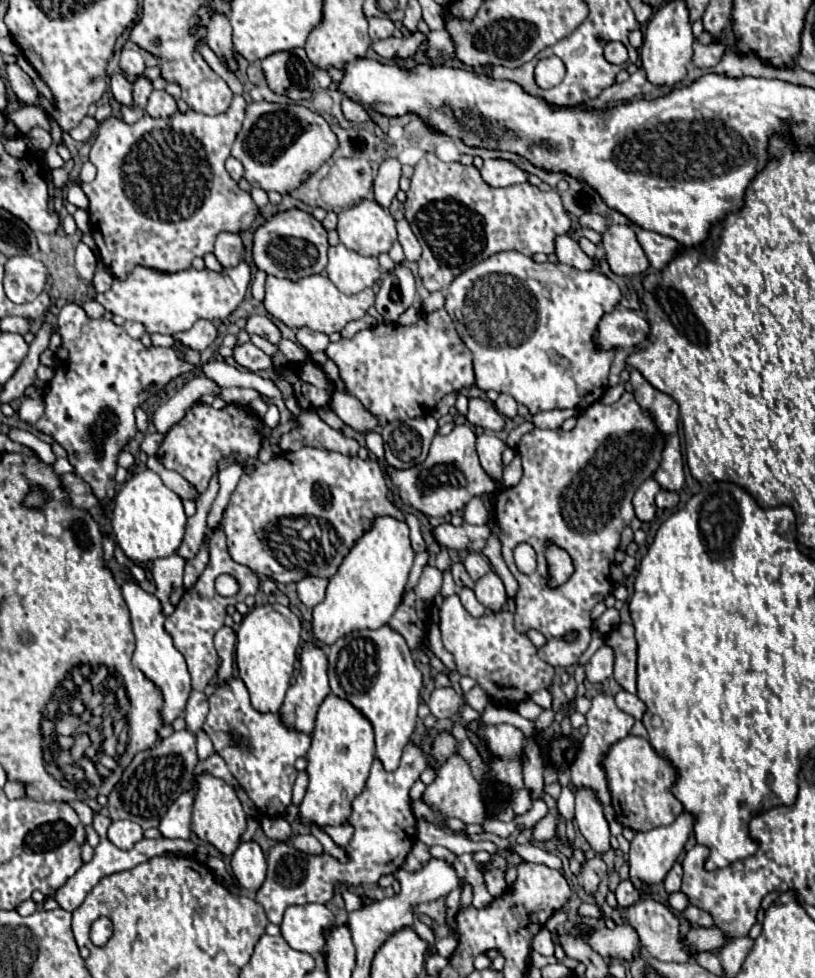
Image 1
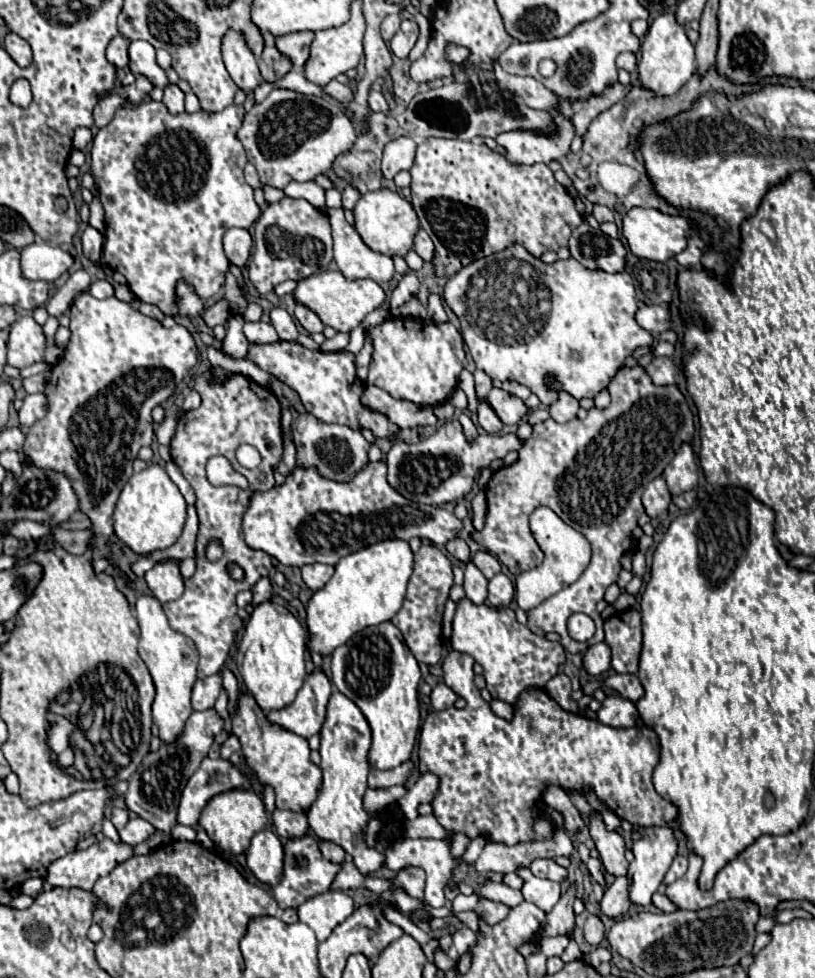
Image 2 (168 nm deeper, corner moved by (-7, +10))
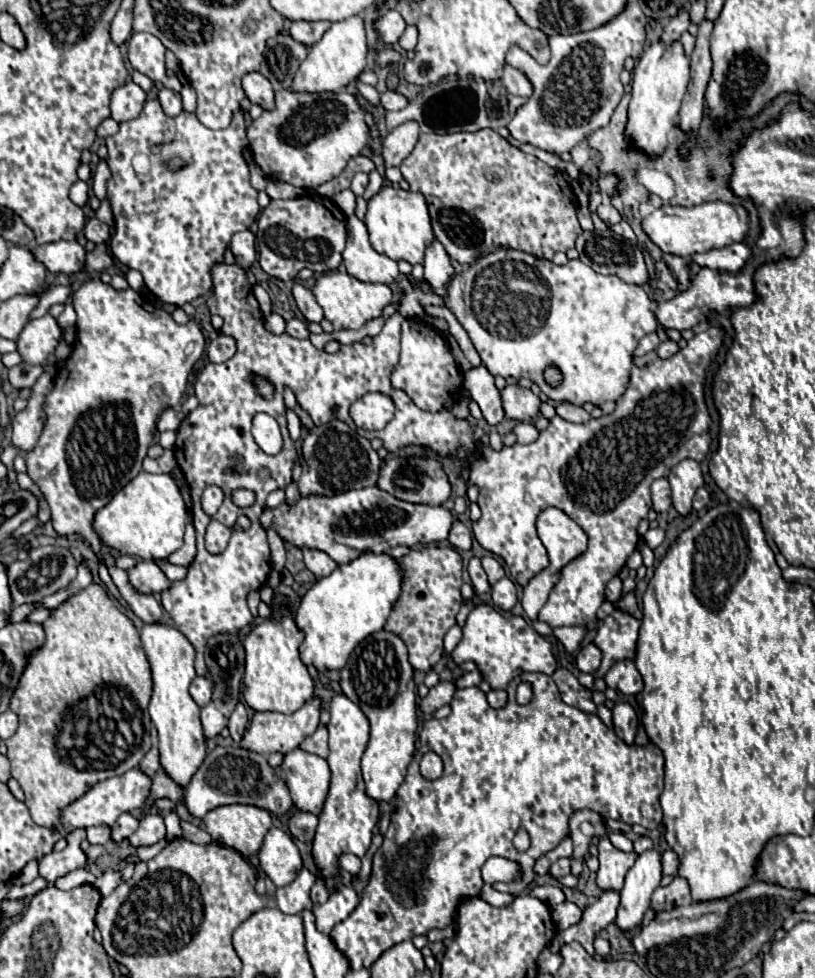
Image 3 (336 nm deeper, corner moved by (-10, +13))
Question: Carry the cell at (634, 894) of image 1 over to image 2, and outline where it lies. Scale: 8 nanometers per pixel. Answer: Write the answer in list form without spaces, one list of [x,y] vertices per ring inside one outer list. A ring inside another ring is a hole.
[[[617,877],[613,885],[607,887],[605,895],[603,895],[603,901],[601,901],[601,909],[603,909],[603,915],[607,917],[619,917],[619,915],[625,915],[631,907],[631,901],[629,901],[629,879],[627,877]]]

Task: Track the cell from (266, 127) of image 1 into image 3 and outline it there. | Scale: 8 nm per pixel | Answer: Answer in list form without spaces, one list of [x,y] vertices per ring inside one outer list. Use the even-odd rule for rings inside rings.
[[[292,90],[276,92],[276,108],[262,112],[248,128],[248,142],[256,164],[270,176],[298,188],[316,188],[340,174],[350,158],[358,156],[368,144],[366,110],[358,98],[346,90],[340,94],[298,94]]]

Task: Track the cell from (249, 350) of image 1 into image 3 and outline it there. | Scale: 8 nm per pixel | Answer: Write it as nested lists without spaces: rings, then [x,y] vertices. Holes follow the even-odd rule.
[[[220,334],[220,336],[214,338],[214,340],[210,342],[210,346],[208,346],[208,360],[214,362],[214,364],[220,364],[220,362],[230,360],[230,358],[234,356],[234,352],[236,352],[236,342],[234,342],[234,338]]]

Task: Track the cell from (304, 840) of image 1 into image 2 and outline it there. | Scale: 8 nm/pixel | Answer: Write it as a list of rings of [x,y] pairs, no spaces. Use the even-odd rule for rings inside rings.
[[[321,839],[321,841],[319,841],[319,849],[321,849],[323,857],[329,859],[329,861],[333,861],[333,863],[343,863],[343,861],[345,861],[345,851],[343,851],[343,847],[339,847],[339,845],[333,843],[333,841]]]

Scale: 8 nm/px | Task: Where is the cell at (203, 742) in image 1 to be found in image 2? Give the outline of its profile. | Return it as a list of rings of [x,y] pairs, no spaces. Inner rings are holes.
[[[229,789],[225,793],[217,793],[203,809],[199,817],[199,825],[207,831],[207,835],[219,845],[223,851],[231,851],[233,855],[243,853],[249,847],[251,837],[261,831],[267,823],[267,813],[261,797],[253,789]]]

